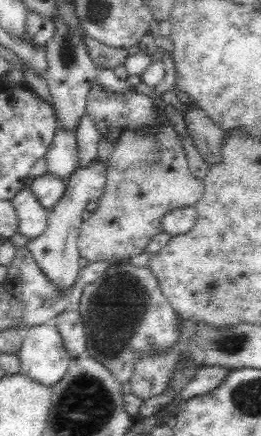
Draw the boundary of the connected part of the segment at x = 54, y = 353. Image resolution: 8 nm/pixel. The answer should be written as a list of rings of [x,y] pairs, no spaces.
[[[33,326],[23,332],[24,341],[18,352],[20,358],[20,373],[32,378],[34,381],[52,387],[59,379],[62,379],[70,368],[71,358],[64,348],[62,335],[56,326]]]

